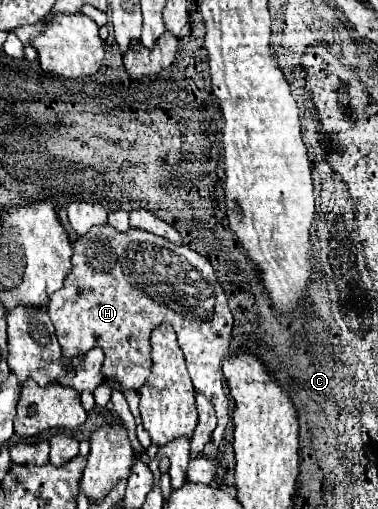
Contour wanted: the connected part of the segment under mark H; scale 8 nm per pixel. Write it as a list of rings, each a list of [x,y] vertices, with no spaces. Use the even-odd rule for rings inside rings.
[[[95,226],[83,238],[73,242],[73,270],[69,272],[61,290],[51,294],[49,316],[55,324],[55,334],[63,348],[63,364],[78,354],[85,354],[90,349],[99,347],[105,354],[103,376],[115,380],[121,388],[139,390],[147,384],[151,376],[151,346],[149,334],[163,322],[171,322],[177,332],[177,340],[185,358],[189,362],[189,376],[193,380],[195,392],[205,394],[217,412],[217,428],[213,432],[215,448],[221,446],[225,426],[229,422],[229,394],[227,380],[221,372],[221,364],[231,356],[233,346],[233,314],[227,304],[225,290],[217,282],[213,266],[207,258],[199,256],[193,248],[185,244],[173,244],[155,234],[141,230],[117,232],[111,226]]]

